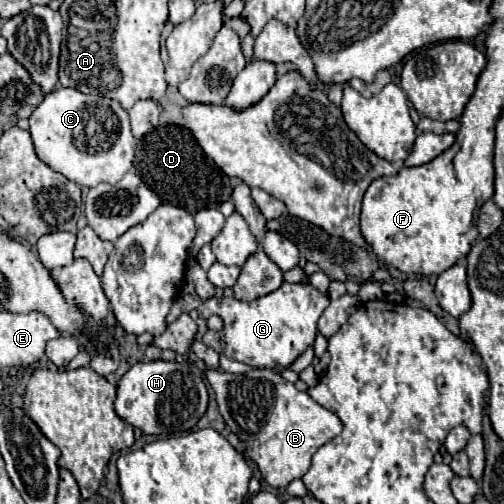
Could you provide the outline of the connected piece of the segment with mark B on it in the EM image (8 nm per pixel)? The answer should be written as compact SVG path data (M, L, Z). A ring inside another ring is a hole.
M211 369L207 371L207 379L217 395L217 405L227 427L245 443L247 457L259 463L259 471L271 487L287 487L293 479L303 477L311 465L311 457L315 455L315 451L327 441L331 441L333 437L337 437L343 429L343 423L335 413L321 407L305 391L295 389L293 383L285 381L273 369L253 369L243 375L233 375L233 373L225 373L219 369Z

